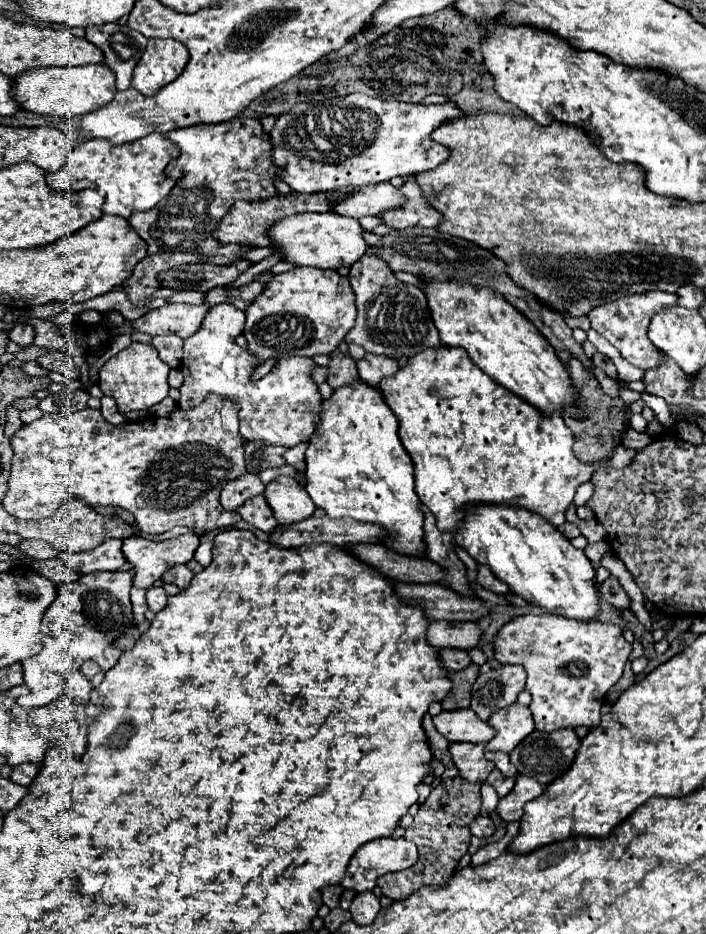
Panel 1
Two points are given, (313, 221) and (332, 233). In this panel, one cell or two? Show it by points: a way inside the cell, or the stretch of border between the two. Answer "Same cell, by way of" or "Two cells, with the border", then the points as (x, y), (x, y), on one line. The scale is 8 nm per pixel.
Same cell, by way of (326, 223)

